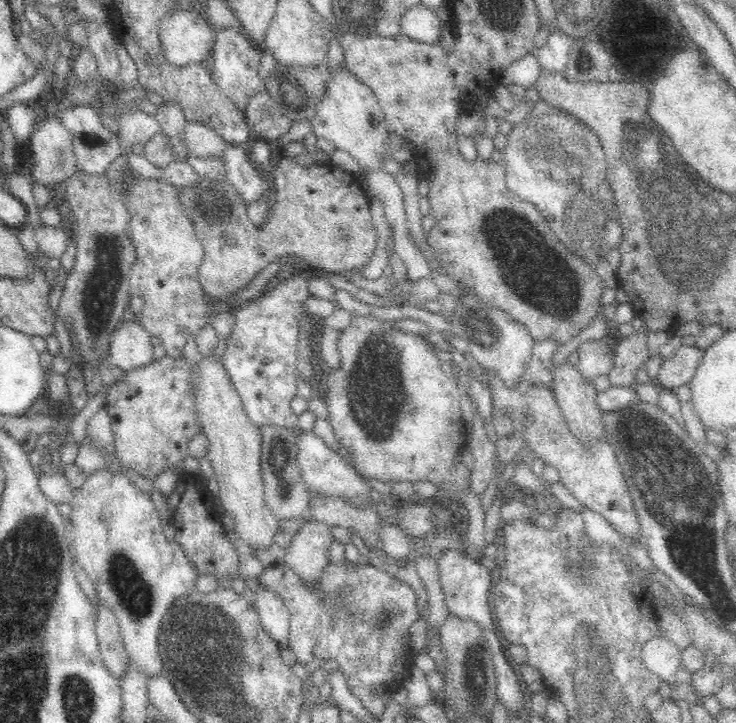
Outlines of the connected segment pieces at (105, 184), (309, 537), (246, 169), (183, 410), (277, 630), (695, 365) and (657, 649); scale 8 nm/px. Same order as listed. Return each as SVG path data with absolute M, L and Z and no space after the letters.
M128 112L119 124L118 144L120 154L108 165L104 174L89 175L80 170L59 183L53 183L53 190L62 196L72 209L78 225L76 238L76 265L64 282L60 298L60 314L66 328L72 328L81 342L86 364L97 365L106 358L106 346L116 324L124 318L133 295L129 288L131 271L137 262L136 246L131 238L132 216L124 192L128 174L132 172L128 162L134 148L141 148L150 138L160 132L155 116L144 112Z
M306 518L286 550L284 562L310 592L320 586L322 574L330 564L329 550L334 540L330 526Z
M254 138L248 144L226 145L221 156L226 177L248 206L268 192L265 176L256 169L250 157L250 152L258 145Z
M164 353L147 366L127 372L123 381L106 387L108 411L113 436L113 458L121 470L127 470L140 478L154 481L167 470L185 475L184 462L190 456L190 442L200 433L197 425L193 396L189 387L190 364L183 357L172 359Z
M258 582L253 605L258 613L262 627L275 641L285 646L289 635L289 612L276 591Z
M682 345L676 353L670 353L664 358L655 382L668 390L675 390L682 384L688 385L696 376L703 357L704 351L700 348Z
M663 633L642 646L642 659L660 682L675 684L676 672L681 668L681 651Z

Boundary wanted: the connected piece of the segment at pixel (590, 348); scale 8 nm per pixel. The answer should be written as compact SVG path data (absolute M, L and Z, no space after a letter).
M601 340L588 341L579 347L579 360L576 365L580 373L593 382L600 375L608 374L613 364L613 349L608 348Z

